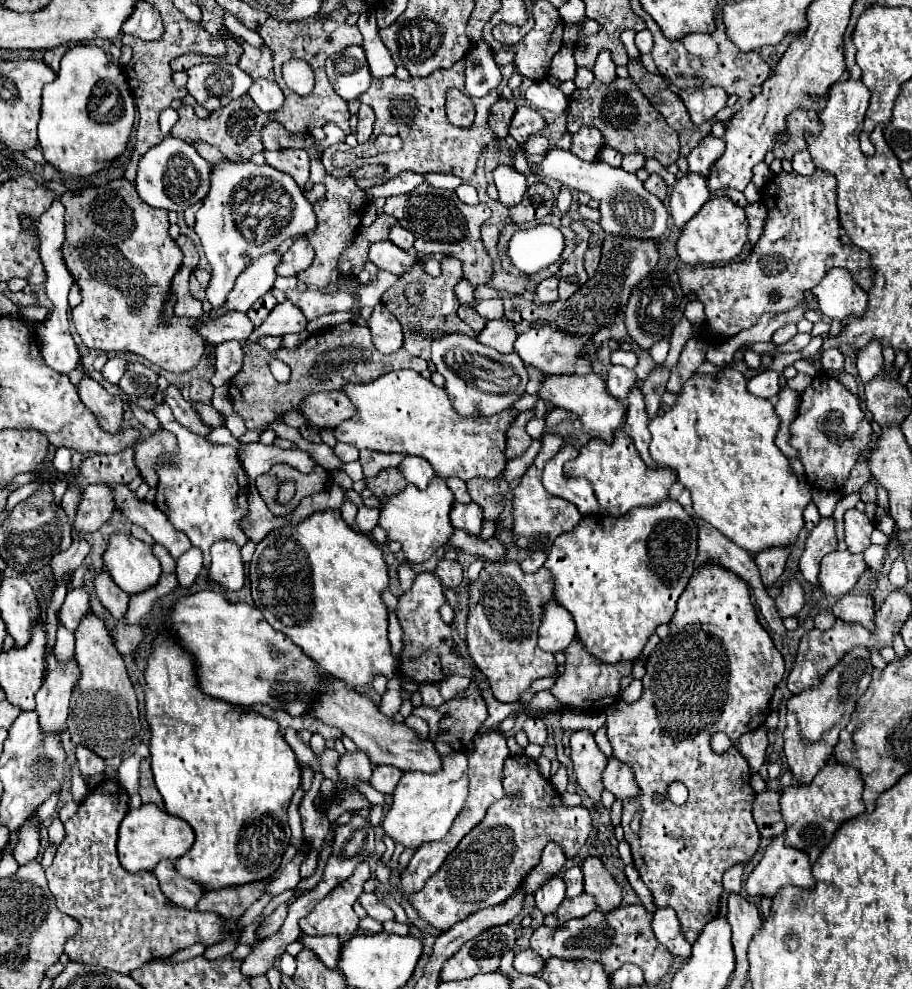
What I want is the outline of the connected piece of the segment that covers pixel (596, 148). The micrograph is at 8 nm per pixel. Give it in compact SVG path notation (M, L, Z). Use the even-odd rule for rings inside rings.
M583 125L571 143L571 151L583 161L597 161L601 149L605 147L605 137L593 125Z

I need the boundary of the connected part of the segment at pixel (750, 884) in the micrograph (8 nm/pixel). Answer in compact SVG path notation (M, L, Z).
M783 835L771 841L765 849L763 859L755 865L745 881L745 891L749 897L769 897L773 899L777 891L785 885L799 889L813 887L813 875L807 855L793 847L785 847Z

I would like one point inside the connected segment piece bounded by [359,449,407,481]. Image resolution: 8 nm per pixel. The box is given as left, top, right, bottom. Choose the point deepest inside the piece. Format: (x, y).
(372, 462)

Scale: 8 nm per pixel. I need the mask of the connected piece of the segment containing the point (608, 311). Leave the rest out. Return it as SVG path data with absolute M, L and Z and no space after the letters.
M605 233L603 237L603 255L601 263L597 267L595 277L591 277L575 295L571 295L567 301L559 301L553 305L541 305L529 297L513 297L505 299L505 317L515 323L519 321L529 321L537 323L543 319L543 323L559 325L567 331L577 331L577 333L597 333L601 327L609 327L615 317L623 311L627 305L627 299L631 295L631 289L639 279L645 279L647 273L655 269L659 263L659 247L653 239L637 239L637 237L621 237L613 233Z

